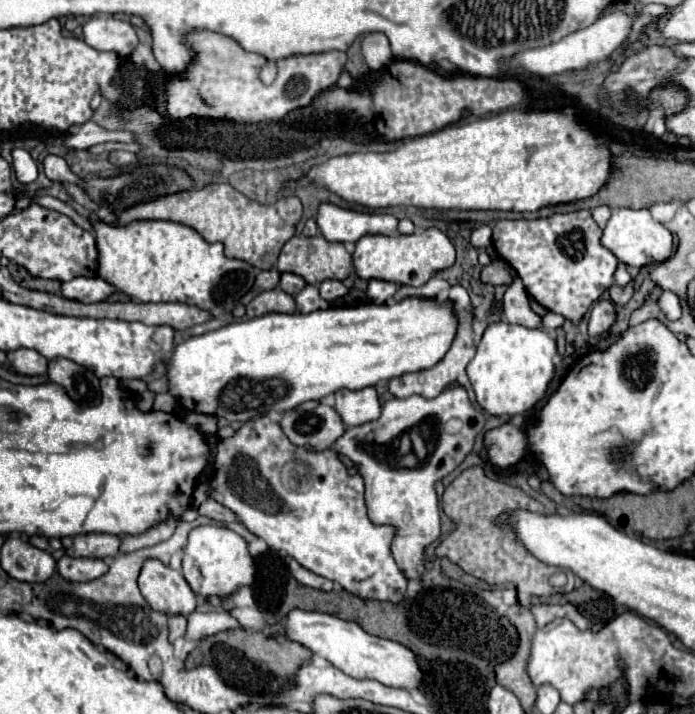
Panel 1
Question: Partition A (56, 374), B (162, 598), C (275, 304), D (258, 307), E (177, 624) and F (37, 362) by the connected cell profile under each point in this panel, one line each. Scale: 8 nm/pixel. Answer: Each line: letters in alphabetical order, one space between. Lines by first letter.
A
B
C D
E
F

